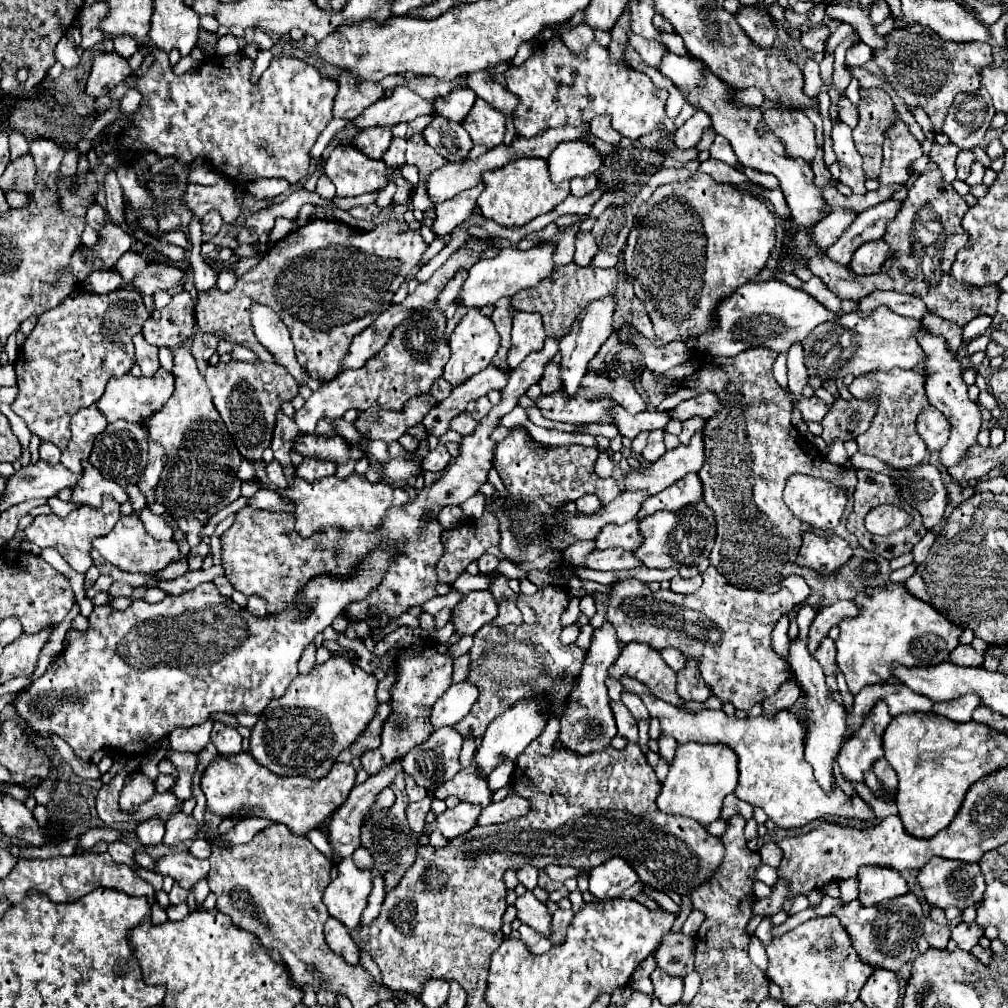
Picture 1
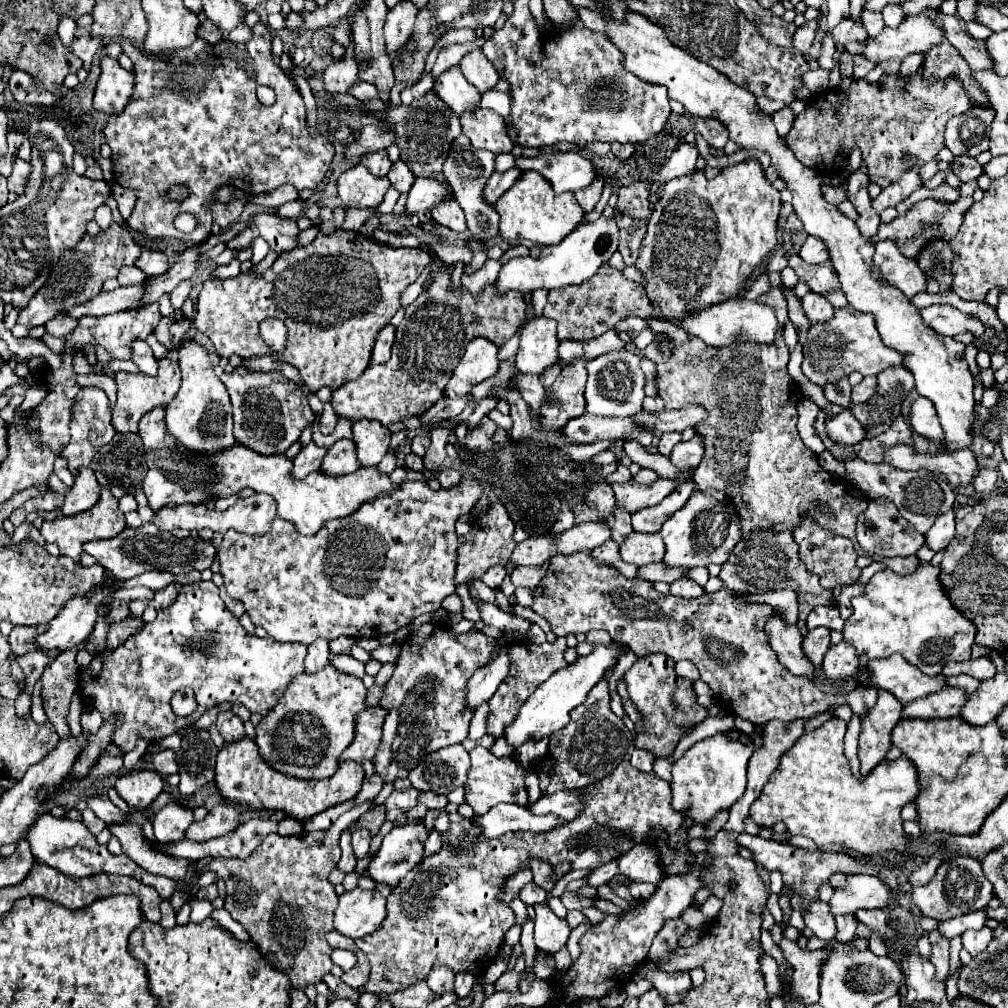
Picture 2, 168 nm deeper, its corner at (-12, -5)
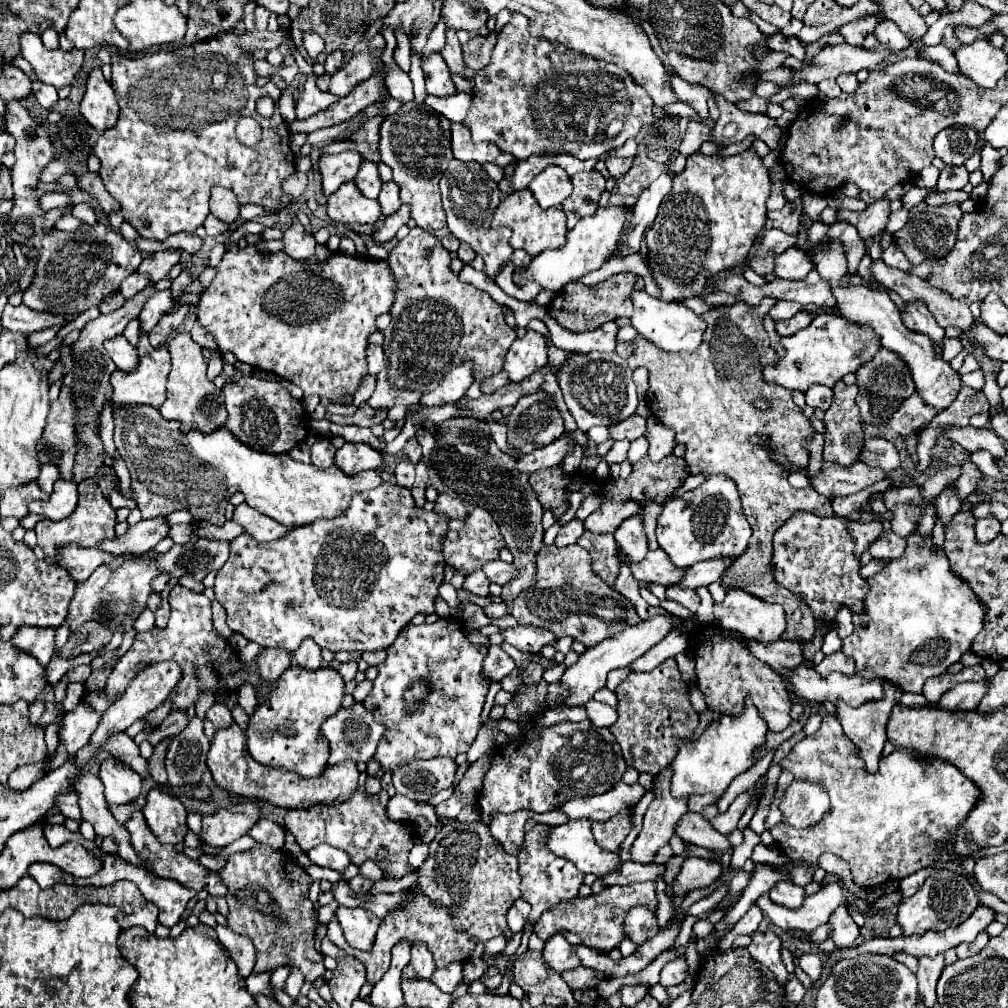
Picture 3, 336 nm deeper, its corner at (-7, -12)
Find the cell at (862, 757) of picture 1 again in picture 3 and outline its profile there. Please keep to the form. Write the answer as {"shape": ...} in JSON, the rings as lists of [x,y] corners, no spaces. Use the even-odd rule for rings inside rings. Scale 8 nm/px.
{"shape":[[[885,686],[885,698],[877,702],[865,702],[859,708],[837,702],[837,718],[845,736],[859,748],[859,756],[865,760],[865,772],[875,774],[885,746],[885,726],[895,706],[893,686]]]}

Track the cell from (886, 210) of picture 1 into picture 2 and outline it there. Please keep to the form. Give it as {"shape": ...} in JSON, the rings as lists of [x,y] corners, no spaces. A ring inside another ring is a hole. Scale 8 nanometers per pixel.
{"shape":[[[960,197],[954,203],[940,203],[936,199],[924,199],[920,203],[916,203],[906,215],[898,215],[892,223],[888,225],[880,225],[878,235],[872,237],[872,243],[876,241],[884,241],[884,239],[892,239],[894,243],[898,243],[898,249],[906,255],[916,259],[922,251],[922,247],[926,247],[926,243],[932,243],[934,239],[954,239],[954,235],[958,233],[960,225],[962,225],[962,217],[968,211],[968,207],[972,205],[972,197]]]}

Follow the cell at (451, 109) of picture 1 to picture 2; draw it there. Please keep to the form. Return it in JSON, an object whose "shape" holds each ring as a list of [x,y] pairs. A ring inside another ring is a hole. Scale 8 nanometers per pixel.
{"shape":[[[450,67],[434,81],[434,93],[456,113],[462,115],[466,109],[474,109],[480,101],[480,93],[466,83],[460,67]]]}

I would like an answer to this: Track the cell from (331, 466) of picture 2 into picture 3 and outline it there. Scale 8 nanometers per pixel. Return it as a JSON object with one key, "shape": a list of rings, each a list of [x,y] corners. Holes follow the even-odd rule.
{"shape":[[[343,444],[335,452],[335,466],[347,476],[355,476],[363,470],[375,470],[381,466],[379,450],[373,450],[369,444]]]}

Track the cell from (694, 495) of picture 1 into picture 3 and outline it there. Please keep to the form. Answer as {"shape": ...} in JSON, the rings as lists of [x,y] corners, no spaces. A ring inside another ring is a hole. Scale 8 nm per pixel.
{"shape":[[[635,514],[627,518],[617,530],[615,530],[617,546],[625,552],[625,560],[639,562],[647,554],[647,534],[645,534],[645,522],[641,514]]]}

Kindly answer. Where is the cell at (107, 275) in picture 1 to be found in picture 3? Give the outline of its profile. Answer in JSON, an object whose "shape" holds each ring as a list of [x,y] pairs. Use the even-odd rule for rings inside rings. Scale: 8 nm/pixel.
{"shape":[[[131,274],[129,278],[125,278],[119,286],[119,292],[123,294],[123,298],[133,298],[137,292],[141,292],[145,286],[149,284],[149,278],[145,278],[143,274]]]}

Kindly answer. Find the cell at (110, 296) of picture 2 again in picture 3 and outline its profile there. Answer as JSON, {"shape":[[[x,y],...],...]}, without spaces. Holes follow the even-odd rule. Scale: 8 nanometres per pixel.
{"shape":[[[7,304],[3,314],[1,314],[1,324],[3,328],[11,332],[33,332],[33,330],[47,330],[51,326],[61,326],[67,322],[67,316],[63,314],[49,314],[49,312],[35,312],[27,308],[25,304],[21,306],[11,306]]]}

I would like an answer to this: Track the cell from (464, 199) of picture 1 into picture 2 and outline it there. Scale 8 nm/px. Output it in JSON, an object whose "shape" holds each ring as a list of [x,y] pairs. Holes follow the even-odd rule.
{"shape":[[[508,169],[508,171],[504,171],[504,173],[494,173],[492,175],[492,179],[488,181],[488,185],[486,185],[486,189],[484,189],[484,195],[486,195],[486,199],[490,199],[490,203],[496,203],[496,199],[500,199],[502,197],[502,193],[506,193],[510,187],[512,187],[512,183],[516,183],[518,181],[518,177],[522,175],[522,171],[520,169]]]}

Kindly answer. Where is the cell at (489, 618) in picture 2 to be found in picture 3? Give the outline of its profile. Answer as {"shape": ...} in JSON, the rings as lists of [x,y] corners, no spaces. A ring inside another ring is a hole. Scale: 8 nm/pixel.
{"shape":[[[539,626],[501,628],[501,634],[507,644],[515,646],[521,652],[539,652],[545,644],[553,644],[557,640],[555,634],[549,634],[549,630]]]}

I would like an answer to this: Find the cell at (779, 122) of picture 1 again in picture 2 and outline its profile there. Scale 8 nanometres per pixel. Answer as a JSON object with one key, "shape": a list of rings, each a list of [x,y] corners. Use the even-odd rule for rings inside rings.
{"shape":[[[920,71],[908,77],[898,73],[882,75],[876,83],[854,79],[848,91],[834,93],[834,89],[828,89],[814,95],[806,109],[796,115],[786,143],[806,167],[822,173],[832,169],[838,155],[848,157],[854,147],[860,147],[870,183],[884,189],[900,179],[900,173],[910,167],[912,159],[914,163],[926,163],[936,157],[944,147],[946,121],[972,107],[992,107],[992,103],[976,103],[970,99],[958,79],[938,79],[938,83],[930,83],[930,79],[922,79]],[[888,89],[892,89],[892,95]]]}

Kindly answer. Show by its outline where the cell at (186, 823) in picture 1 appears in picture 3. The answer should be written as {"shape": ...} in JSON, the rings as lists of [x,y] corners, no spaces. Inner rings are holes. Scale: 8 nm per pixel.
{"shape":[[[241,802],[231,808],[215,810],[203,816],[203,828],[199,840],[213,848],[223,848],[233,840],[247,834],[247,830],[257,822],[259,808],[253,802]]]}

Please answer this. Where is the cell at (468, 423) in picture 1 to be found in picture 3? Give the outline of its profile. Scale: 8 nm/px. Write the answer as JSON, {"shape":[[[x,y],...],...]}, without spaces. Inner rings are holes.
{"shape":[[[499,372],[499,374],[495,374],[495,376],[491,376],[491,378],[487,378],[485,382],[483,382],[483,394],[493,394],[495,390],[499,390],[499,388],[503,388],[503,386],[507,386],[507,384],[511,384],[511,380],[509,380],[509,376],[505,374],[505,372]]]}

